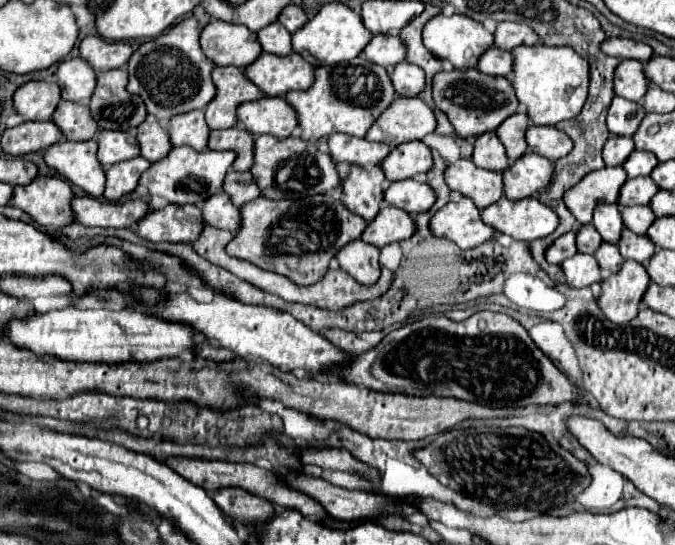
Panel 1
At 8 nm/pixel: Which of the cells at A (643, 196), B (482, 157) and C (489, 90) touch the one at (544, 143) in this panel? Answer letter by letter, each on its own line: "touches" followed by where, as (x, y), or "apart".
A: apart
B: apart
C: apart

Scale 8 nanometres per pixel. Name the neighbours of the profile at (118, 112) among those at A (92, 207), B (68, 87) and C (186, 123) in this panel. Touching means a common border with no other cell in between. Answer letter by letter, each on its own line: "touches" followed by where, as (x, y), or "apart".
A: apart
B: touches (94, 89)
C: apart

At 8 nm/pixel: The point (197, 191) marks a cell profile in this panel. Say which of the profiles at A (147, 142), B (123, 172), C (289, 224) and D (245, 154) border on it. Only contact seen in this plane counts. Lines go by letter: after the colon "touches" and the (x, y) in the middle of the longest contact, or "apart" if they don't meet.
A: touches (164, 157)
B: touches (143, 172)
C: apart
D: touches (226, 150)

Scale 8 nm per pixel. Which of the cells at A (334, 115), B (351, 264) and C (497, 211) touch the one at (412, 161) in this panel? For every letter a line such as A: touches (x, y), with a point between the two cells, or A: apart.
A: apart
B: apart
C: apart

